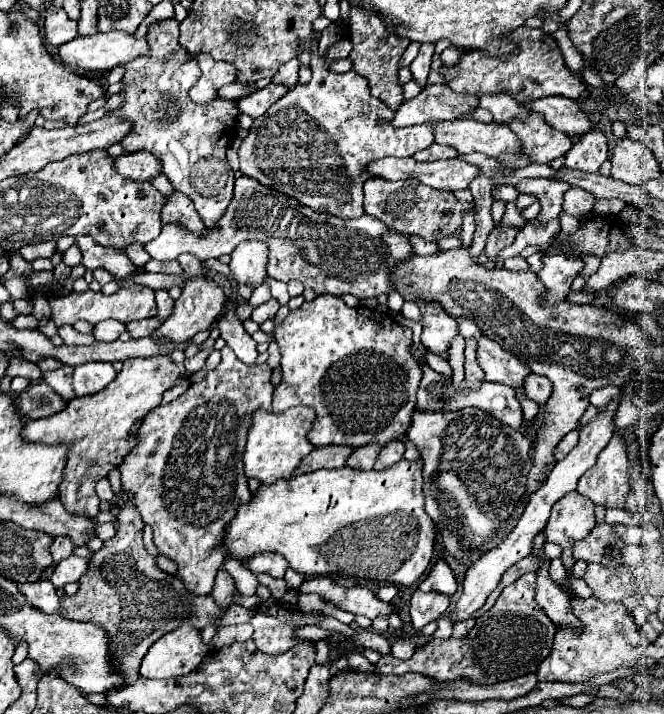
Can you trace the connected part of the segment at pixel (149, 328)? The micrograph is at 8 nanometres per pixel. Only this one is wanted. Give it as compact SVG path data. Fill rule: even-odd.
M151 317L132 321L126 325L126 329L133 339L139 339L151 335L161 324L162 322L159 318Z

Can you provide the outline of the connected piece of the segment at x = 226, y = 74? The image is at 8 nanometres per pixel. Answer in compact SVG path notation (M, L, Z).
M207 54L195 56L201 68L201 78L191 88L191 100L195 104L209 104L217 98L217 92L225 84L237 80L237 70L229 62L217 62Z

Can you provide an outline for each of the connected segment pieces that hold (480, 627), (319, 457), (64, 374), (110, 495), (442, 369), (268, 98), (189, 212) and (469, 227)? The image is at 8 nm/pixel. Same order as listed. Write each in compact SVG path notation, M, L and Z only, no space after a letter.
M523 574L517 582L507 586L501 596L495 600L491 610L487 610L475 626L463 638L445 638L445 640L429 640L423 646L417 646L413 656L407 660L399 660L393 654L385 654L375 664L375 672L385 674L405 674L413 670L443 670L441 674L433 674L433 678L451 682L465 678L479 686L489 686L497 682L505 682L523 674L531 674L539 668L539 664L551 654L553 638L557 628L551 628L551 620L535 604L535 582L537 574Z
M323 446L317 448L315 454L309 454L303 458L303 466L295 470L295 474L303 472L315 472L321 468L343 468L347 466L347 458L355 452L353 446Z
M63 366L59 370L53 370L53 372L45 372L43 374L43 380L47 382L47 386L51 386L63 400L73 400L77 398L77 394L73 392L73 386L71 386L71 366Z
M102 478L97 482L96 492L101 500L107 500L107 502L111 502L111 504L115 504L115 506L121 502L121 498L117 498L115 493L112 491L107 478Z
M429 350L426 351L426 359L427 364L431 366L433 370L439 372L440 374L443 374L445 378L452 377L452 369L447 360L445 361L440 356L434 355L432 352L429 352Z
M267 84L263 90L255 90L251 94L247 94L247 98L239 98L237 100L237 108L241 114L247 114L251 118L259 118L267 112L267 108L271 104L275 104L283 94L287 94L289 90L285 86L277 86L277 84Z
M173 192L173 194L165 196L165 204L161 208L161 220L163 220L163 224L183 222L183 226L187 224L193 234L195 232L201 234L205 230L205 224L199 218L199 214L195 212L195 208L191 206L191 200L187 200L187 196L181 192Z
M473 209L465 212L463 216L462 223L462 233L461 233L461 246L459 248L467 248L473 240L473 230L475 230L475 220L473 220L473 214L475 214Z

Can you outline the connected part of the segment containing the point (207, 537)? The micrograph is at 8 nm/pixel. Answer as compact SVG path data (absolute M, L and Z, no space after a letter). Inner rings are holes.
M225 346L221 348L221 362L215 370L211 370L201 382L193 382L177 400L173 400L173 404L167 406L159 406L153 412L147 414L147 418L143 420L139 434L137 434L137 444L131 450L131 454L123 460L123 464L119 466L121 470L121 482L127 488L127 492L131 492L135 498L135 506L143 518L145 524L149 524L153 528L153 542L157 546L157 550L163 556L173 558L179 564L179 578L183 578L187 590L195 590L195 594L209 594L215 582L215 572L217 568L225 562L225 550L223 546L223 526L235 516L235 510L239 506L239 502L247 502L247 498L251 498L251 490L247 486L247 476L243 472L243 452L245 452L245 440L247 440L247 428L251 428L251 414L259 408L271 410L271 398L273 398L273 384L271 384L271 368L267 364L255 364L255 366L247 366L243 364L235 352Z

